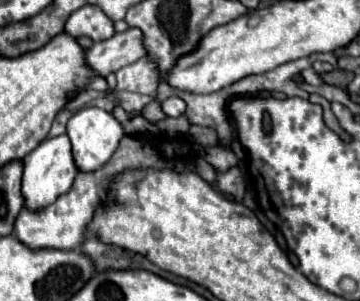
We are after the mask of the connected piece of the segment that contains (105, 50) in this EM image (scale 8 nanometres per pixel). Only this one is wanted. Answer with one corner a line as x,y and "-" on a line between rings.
139,29
117,33
107,41
95,43
87,51
89,53
85,53
85,63
99,77
107,77
123,65
135,63
137,59
147,55
143,49
143,35
139,33

